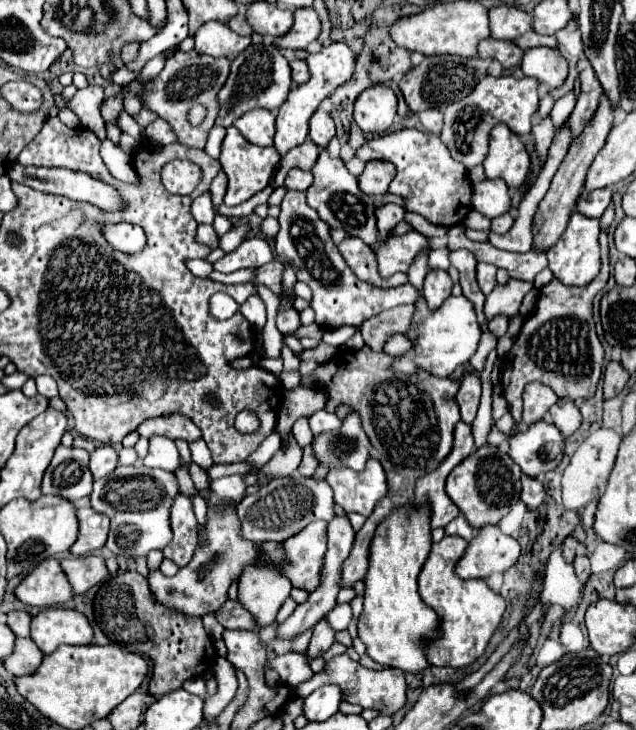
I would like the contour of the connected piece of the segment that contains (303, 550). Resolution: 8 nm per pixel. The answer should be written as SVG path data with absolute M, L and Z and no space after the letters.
M311 522L301 534L283 542L287 564L281 574L287 576L295 588L311 593L321 580L321 570L327 552L327 522Z

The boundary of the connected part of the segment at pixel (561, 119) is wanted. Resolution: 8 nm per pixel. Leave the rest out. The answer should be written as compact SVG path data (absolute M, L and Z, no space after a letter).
M573 90L554 103L550 116L552 118L555 132L557 132L560 129L560 126L563 125L574 109L575 104L576 97Z

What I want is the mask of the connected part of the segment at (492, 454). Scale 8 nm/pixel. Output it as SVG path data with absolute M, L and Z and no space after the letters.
M483 444L473 454L469 454L461 464L457 464L455 470L449 474L447 494L473 528L483 528L487 524L497 524L519 500L521 490L519 478L521 468L509 458L509 454L501 452L491 444Z

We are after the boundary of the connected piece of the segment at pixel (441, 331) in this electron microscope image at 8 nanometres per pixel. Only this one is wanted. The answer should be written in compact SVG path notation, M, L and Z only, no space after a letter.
M423 296L415 302L415 314L413 314L413 324L409 326L407 338L411 340L411 350L405 354L399 354L395 362L391 364L393 372L403 372L403 374L413 374L417 370L425 370L431 376L437 378L449 378L453 370L475 354L477 342L479 342L481 330L475 318L473 304L465 296L449 296L437 310L431 310L425 302Z

